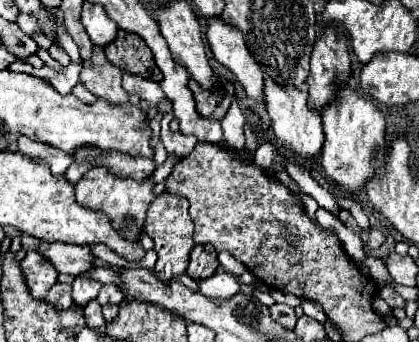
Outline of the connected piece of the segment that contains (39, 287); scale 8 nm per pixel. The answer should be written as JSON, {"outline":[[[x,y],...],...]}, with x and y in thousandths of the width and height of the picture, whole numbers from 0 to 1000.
{"outline":[[[67,734],[62,751],[53,757],[48,781],[57,792],[76,868],[105,874],[110,857],[119,851],[119,839],[138,816],[138,792],[129,787],[129,775],[115,757],[105,757],[100,746],[91,746],[91,734]]]}

